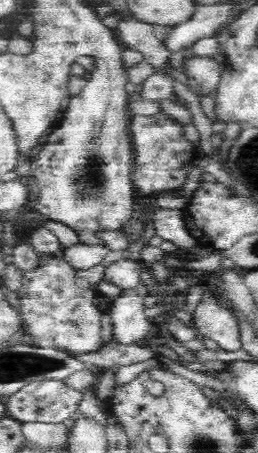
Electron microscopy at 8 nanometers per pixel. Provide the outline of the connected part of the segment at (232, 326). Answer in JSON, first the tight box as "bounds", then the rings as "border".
{"bounds":[191,301,242,351],"border":[[[202,301],[191,313],[198,331],[206,339],[216,341],[221,349],[236,351],[242,348],[237,318],[214,301]]]}

